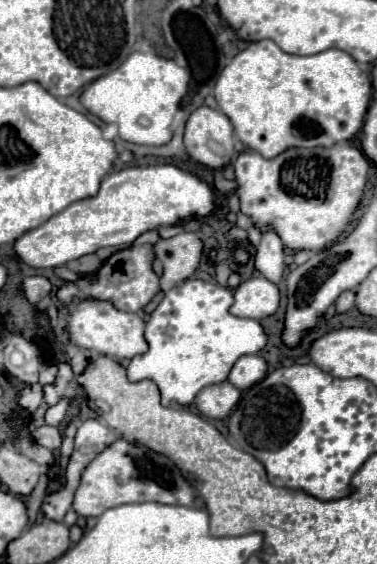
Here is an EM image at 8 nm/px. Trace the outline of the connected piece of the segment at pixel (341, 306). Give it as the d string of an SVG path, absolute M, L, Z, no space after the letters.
M353 291L341 293L339 299L337 299L337 303L335 303L335 311L337 313L347 313L353 307L353 301L355 301L355 293Z

